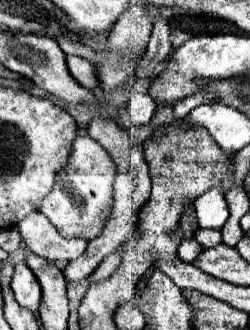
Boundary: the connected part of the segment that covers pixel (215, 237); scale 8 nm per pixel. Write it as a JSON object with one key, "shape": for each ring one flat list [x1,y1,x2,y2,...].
{"shape":[[200,228,200,230,196,232,196,236,198,236,198,242,200,242,204,248,212,248,212,246,222,244,222,234,220,234,220,230,204,230,204,228]]}

